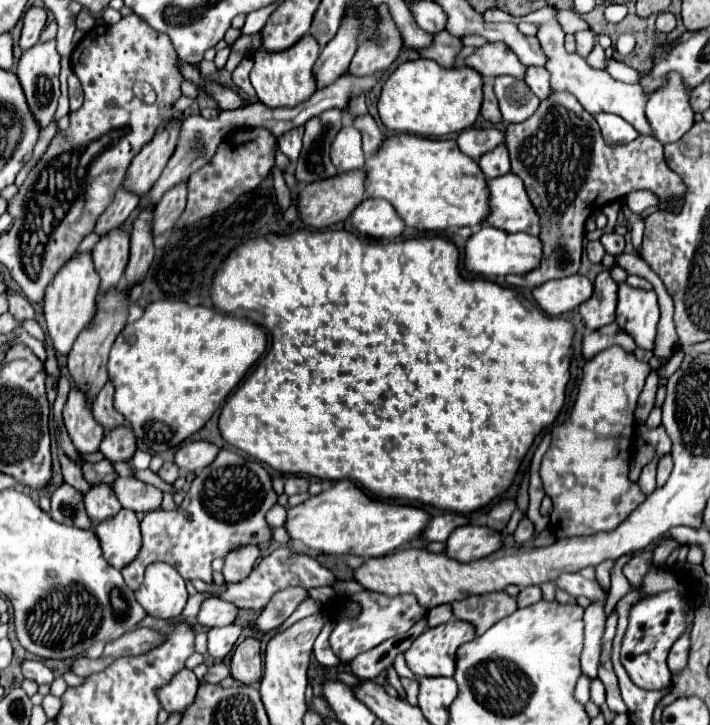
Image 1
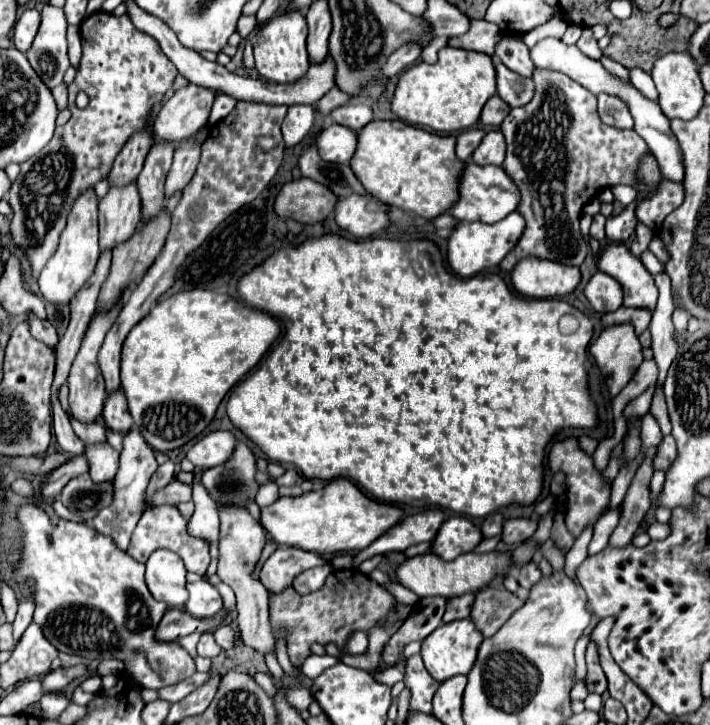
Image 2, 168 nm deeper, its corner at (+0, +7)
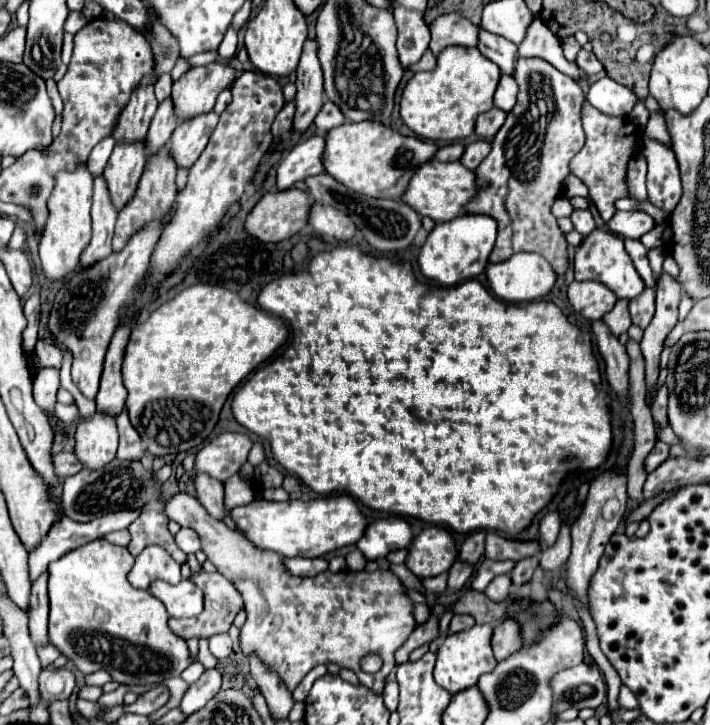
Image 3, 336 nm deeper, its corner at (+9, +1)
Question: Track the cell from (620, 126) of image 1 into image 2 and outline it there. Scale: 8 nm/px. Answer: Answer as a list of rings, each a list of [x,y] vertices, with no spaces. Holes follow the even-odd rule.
[[[599,95],[599,115],[603,123],[617,127],[617,129],[633,129],[633,117],[629,113],[627,103],[617,99],[615,95]]]

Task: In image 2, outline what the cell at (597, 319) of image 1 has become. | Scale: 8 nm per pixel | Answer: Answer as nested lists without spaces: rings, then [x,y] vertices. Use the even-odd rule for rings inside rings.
[[[597,271],[585,285],[585,297],[595,311],[607,313],[607,311],[615,311],[621,307],[623,289],[617,279],[613,279],[611,275],[603,271]]]

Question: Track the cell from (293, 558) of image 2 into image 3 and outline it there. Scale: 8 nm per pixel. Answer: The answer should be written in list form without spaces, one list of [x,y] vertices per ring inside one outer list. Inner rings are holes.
[[[294,557],[294,559],[284,559],[282,563],[284,563],[286,571],[294,577],[314,577],[314,575],[326,571],[326,567],[328,567],[326,559],[300,559],[300,557]]]

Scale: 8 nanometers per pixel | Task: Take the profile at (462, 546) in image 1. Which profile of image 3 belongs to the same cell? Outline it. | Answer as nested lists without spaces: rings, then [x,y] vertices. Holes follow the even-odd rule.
[[[428,527],[414,537],[406,565],[416,577],[432,577],[446,573],[458,557],[452,533],[444,527]]]

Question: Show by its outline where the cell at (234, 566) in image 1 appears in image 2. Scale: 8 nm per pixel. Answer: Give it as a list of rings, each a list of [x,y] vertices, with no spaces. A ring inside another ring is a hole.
[[[219,507],[221,517],[221,541],[219,541],[219,567],[217,573],[223,583],[227,583],[237,595],[237,625],[241,633],[241,641],[261,653],[275,653],[275,639],[269,625],[269,611],[267,611],[267,589],[251,577],[255,563],[259,561],[261,549],[265,545],[265,531],[263,527],[251,517],[245,507]]]

